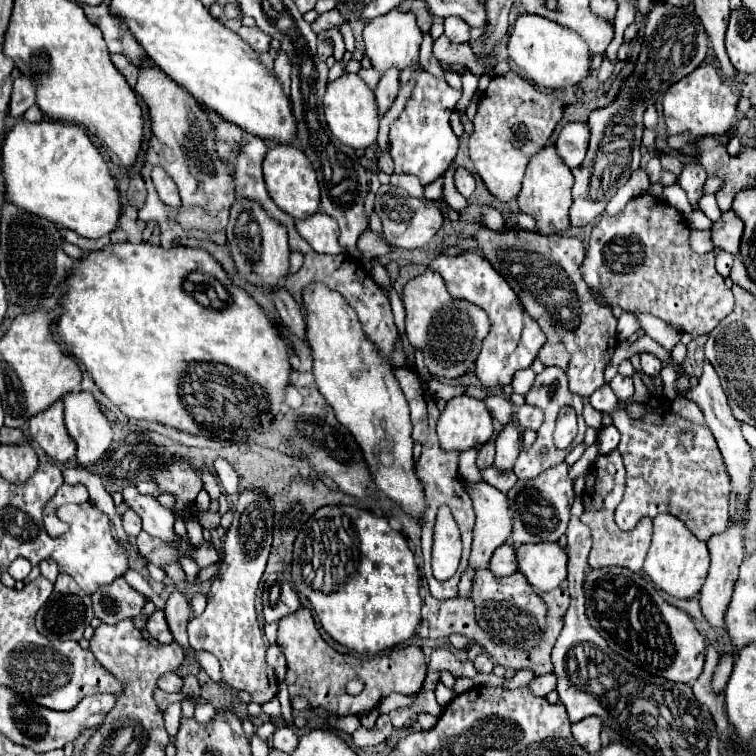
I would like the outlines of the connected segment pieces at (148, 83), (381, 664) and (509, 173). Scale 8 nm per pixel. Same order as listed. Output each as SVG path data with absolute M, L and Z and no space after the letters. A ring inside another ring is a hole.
M148 64L140 70L138 84L134 90L148 104L150 118L152 118L152 140L150 140L150 148L146 154L146 164L142 168L142 178L148 188L148 198L146 198L146 204L138 210L138 218L142 222L154 222L154 226L160 228L162 246L170 246L170 244L174 244L174 240L180 240L180 238L206 238L206 240L212 240L214 244L220 244L220 246L226 244L226 224L230 218L232 200L236 200L236 196L234 196L232 168L222 164L216 156L214 138L212 138L214 132L210 128L208 116L204 116L204 112L200 110L200 104L182 86L178 86L170 76L166 76L154 64ZM154 164L160 164L166 170L166 174L176 182L180 198L182 198L182 204L178 208L170 208L158 198L158 192L156 192L152 178L150 178Z
M300 608L298 612L286 616L278 624L278 648L286 656L288 672L286 672L286 686L290 692L290 700L304 696L312 710L324 710L330 716L358 716L360 712L370 712L378 708L380 700L388 694L415 694L426 676L426 656L418 646L396 648L386 656L376 656L368 660L360 660L356 656L340 654L330 648L320 632L314 626L314 618L308 608ZM348 680L364 682L364 690L358 696L350 696L346 692Z
M510 71L504 76L494 76L488 90L484 92L484 96L478 102L478 110L476 116L472 120L474 130L470 132L470 160L474 162L476 172L480 174L480 178L484 180L486 188L502 202L512 200L520 188L522 188L522 178L528 166L528 160L540 150L544 148L544 144L548 142L548 138L552 136L556 124L560 122L560 118L564 116L564 102L560 98L556 98L554 94L542 94L538 92L528 80L520 80L522 77L516 71Z

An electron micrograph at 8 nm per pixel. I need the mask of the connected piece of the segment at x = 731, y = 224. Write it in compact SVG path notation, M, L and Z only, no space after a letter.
M728 210L720 216L720 220L716 220L712 224L712 228L710 228L712 242L714 242L714 246L718 246L730 254L738 254L742 230L744 230L742 220L736 218L732 210Z

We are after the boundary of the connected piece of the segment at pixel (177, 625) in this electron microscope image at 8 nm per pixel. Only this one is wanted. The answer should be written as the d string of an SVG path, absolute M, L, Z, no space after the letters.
M172 592L166 602L164 612L166 612L166 622L170 626L174 642L178 642L188 654L194 654L194 658L198 658L198 652L194 652L190 648L188 636L186 636L186 624L190 620L190 606L188 606L188 600L184 598L184 594Z

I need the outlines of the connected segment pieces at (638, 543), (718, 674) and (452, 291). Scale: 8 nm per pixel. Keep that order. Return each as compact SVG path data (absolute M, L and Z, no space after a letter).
M612 450L610 454L602 454L592 470L586 476L586 490L584 490L584 514L582 514L582 522L590 528L592 534L592 550L588 556L588 564L592 568L604 568L604 566L622 566L628 568L632 572L640 572L644 558L646 558L646 550L650 546L650 538L652 538L652 520L650 518L642 518L636 528L624 532L616 526L614 522L614 510L620 504L624 494L624 462L618 450Z
M726 656L726 658L720 660L720 664L718 664L716 672L714 672L714 682L712 682L712 686L714 686L716 692L718 692L718 690L724 690L726 682L728 682L728 676L730 676L730 672L732 672L732 666L734 666L732 656Z
M464 252L458 256L438 254L432 258L432 262L426 266L426 270L438 272L444 278L448 294L454 300L466 300L470 304L476 304L490 318L490 332L484 338L480 354L474 362L476 376L484 388L496 388L496 386L502 388L502 386L510 384L514 372L528 368L534 362L534 358L538 356L538 350L544 344L544 334L542 334L540 326L526 314L516 292L488 264L488 260L484 260L482 254L478 254L478 252Z

